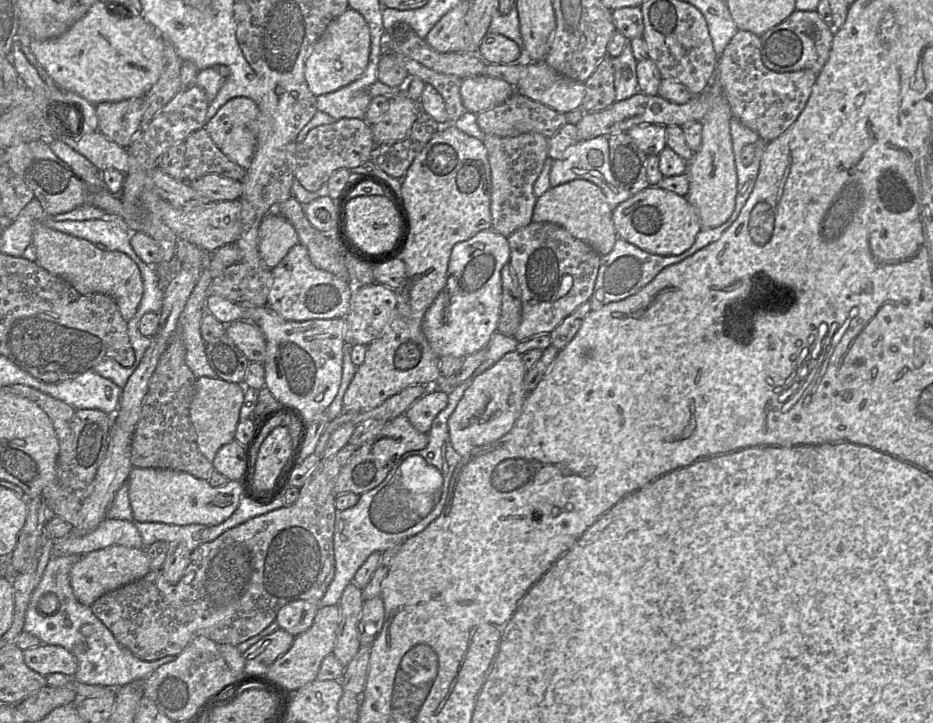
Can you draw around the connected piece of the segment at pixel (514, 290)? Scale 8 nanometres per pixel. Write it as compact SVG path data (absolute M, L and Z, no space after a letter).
M509 262L501 270L501 282L502 303L497 330L513 337L521 322L522 300L517 276Z

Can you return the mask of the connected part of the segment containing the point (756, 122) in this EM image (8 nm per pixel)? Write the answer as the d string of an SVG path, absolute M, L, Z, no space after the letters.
M738 30L718 58L716 78L723 88L733 117L771 142L787 131L804 110L818 75L811 70L775 72L768 69L761 56L761 37Z

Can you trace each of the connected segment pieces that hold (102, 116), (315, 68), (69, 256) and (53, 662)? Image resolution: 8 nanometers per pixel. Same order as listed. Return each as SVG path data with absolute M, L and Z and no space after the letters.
M142 98L95 105L98 130L117 145L127 148L141 129Z
M348 8L329 23L306 57L304 76L310 91L319 96L354 82L365 72L369 55L369 27L359 12Z
M42 221L34 224L31 243L36 252L34 262L38 266L62 278L80 294L110 296L126 322L133 317L143 294L143 282L130 257L119 251L101 250L87 240L48 228Z
M42 643L23 651L25 664L35 672L48 676L62 673L74 676L78 669L77 658L62 646Z

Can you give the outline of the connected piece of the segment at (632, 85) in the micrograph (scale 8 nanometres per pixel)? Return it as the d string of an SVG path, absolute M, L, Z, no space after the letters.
M630 41L627 42L620 56L612 58L615 72L615 102L628 99L640 92L636 71L637 62L632 53Z

